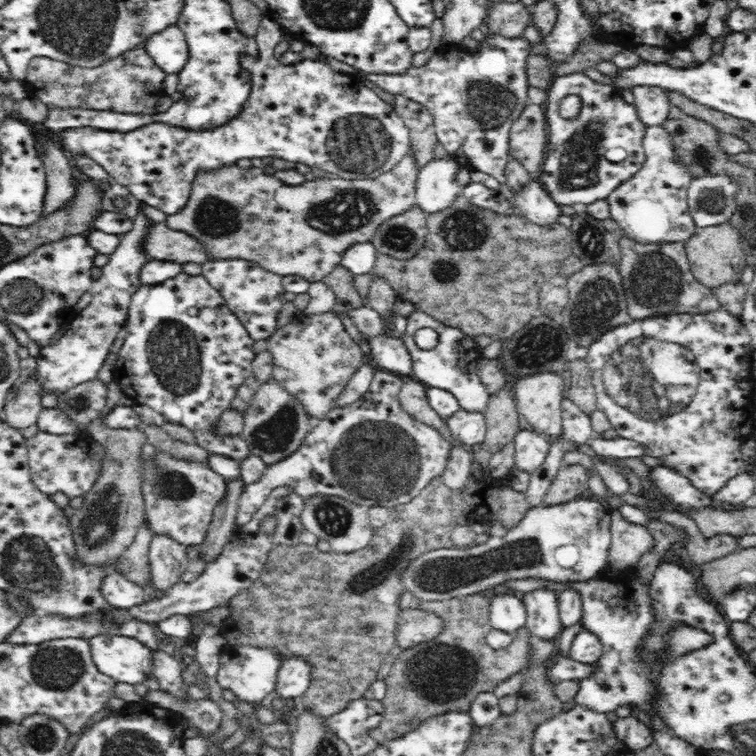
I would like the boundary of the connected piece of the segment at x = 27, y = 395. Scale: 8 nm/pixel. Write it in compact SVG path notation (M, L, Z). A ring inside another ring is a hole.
M36 371L28 381L20 384L13 398L7 399L2 421L16 430L24 430L37 422L43 409L41 397L36 392Z

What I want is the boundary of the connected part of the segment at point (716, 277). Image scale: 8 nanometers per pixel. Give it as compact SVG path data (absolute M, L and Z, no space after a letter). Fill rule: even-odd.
M730 223L712 227L698 227L690 238L685 240L686 256L690 270L702 285L711 289L724 283L740 281L744 253L742 252L740 232Z

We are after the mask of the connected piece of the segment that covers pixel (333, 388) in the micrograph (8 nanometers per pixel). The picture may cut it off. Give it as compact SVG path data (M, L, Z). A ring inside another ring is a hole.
M332 311L309 315L307 322L290 322L266 339L266 349L273 360L272 377L288 393L302 401L310 418L316 422L332 409L336 398L349 384L350 378L364 365L365 353L344 329Z

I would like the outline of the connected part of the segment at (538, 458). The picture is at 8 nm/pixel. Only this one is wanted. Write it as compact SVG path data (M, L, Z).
M527 426L518 431L518 434L514 436L513 443L515 467L528 474L536 472L549 453L547 436L537 433Z

